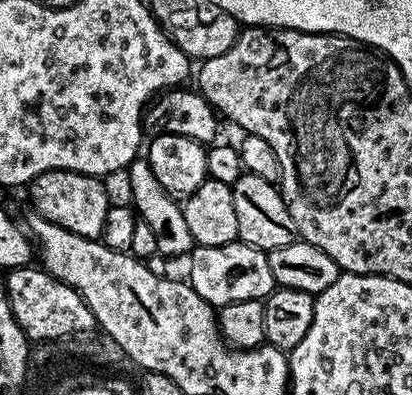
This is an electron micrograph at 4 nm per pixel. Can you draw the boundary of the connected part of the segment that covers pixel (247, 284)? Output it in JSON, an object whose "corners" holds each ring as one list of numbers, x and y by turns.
{"corners":[[235,241,228,245,195,246,189,252,189,259,190,286,215,308,236,301,265,300,266,296,275,290,276,284,272,277,272,269,268,265,267,252,247,243]]}

